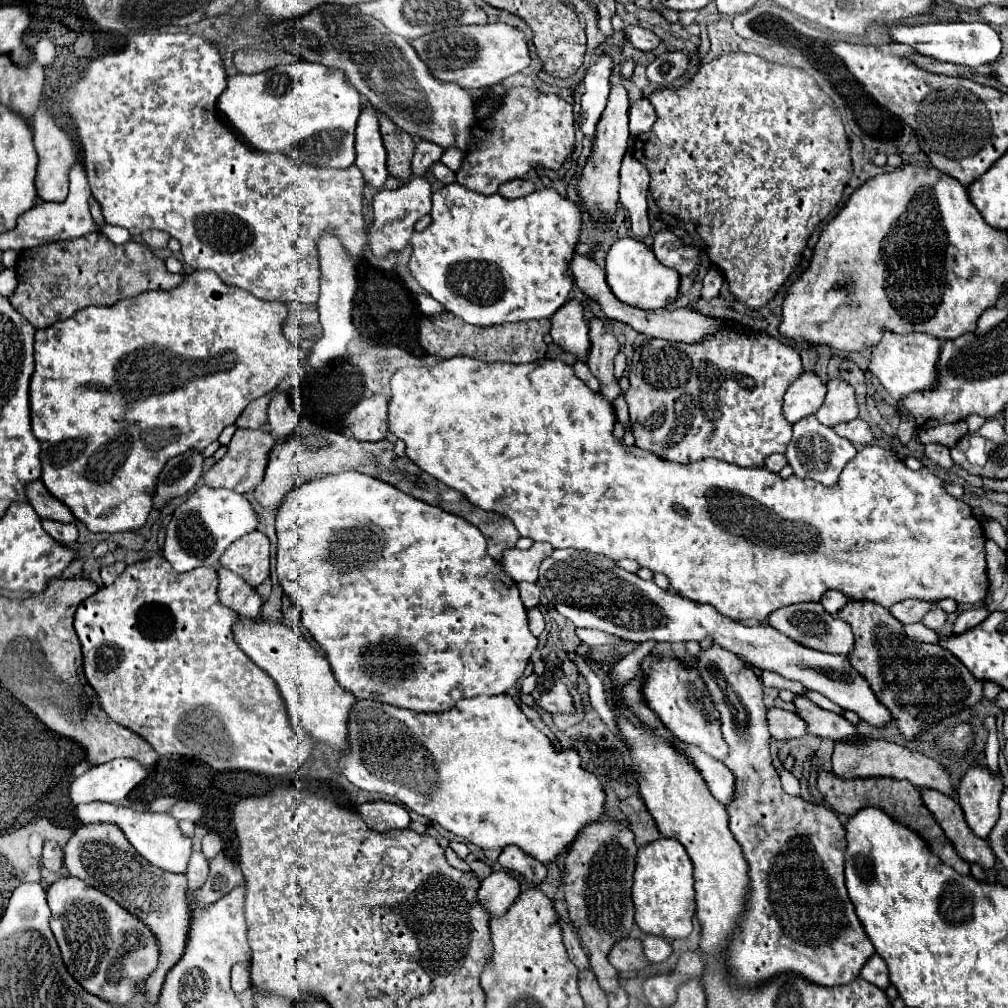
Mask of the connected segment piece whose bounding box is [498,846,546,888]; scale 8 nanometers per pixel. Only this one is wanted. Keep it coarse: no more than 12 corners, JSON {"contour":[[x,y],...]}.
{"contour":[[520,848],[502,850],[498,864],[530,888],[546,878],[546,866]]}

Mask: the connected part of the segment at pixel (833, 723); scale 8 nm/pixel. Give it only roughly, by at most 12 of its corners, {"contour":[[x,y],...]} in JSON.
{"contour":[[794,696],[808,732],[830,740],[858,736],[844,716],[818,708]]}

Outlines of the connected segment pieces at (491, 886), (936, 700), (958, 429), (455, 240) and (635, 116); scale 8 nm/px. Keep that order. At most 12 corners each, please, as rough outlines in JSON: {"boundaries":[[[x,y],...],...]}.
{"boundaries":[[[508,872],[482,880],[478,898],[486,912],[502,916],[520,894]],[[848,602],[848,660],[918,734],[984,700],[938,644],[880,604]],[[966,422],[942,424],[918,430],[920,444],[938,442],[952,448],[964,432]],[[448,184],[416,282],[468,324],[550,318],[582,208]],[[648,98],[630,106],[630,134],[640,136],[656,122]]]}

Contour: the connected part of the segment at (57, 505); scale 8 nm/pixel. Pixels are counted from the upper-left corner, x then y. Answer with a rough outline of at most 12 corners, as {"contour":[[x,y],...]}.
{"contour":[[40,480],[26,484],[26,500],[42,518],[74,522]]}

